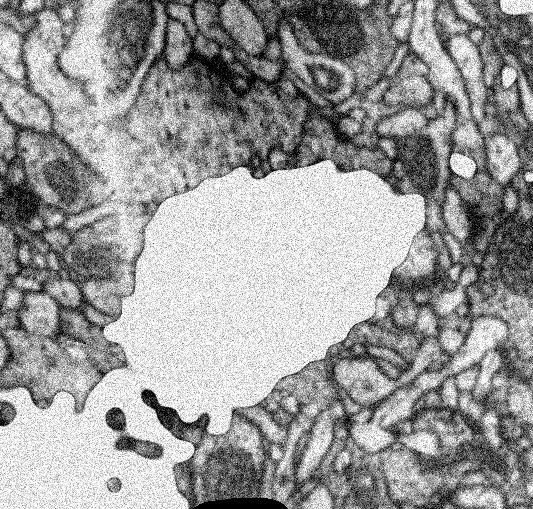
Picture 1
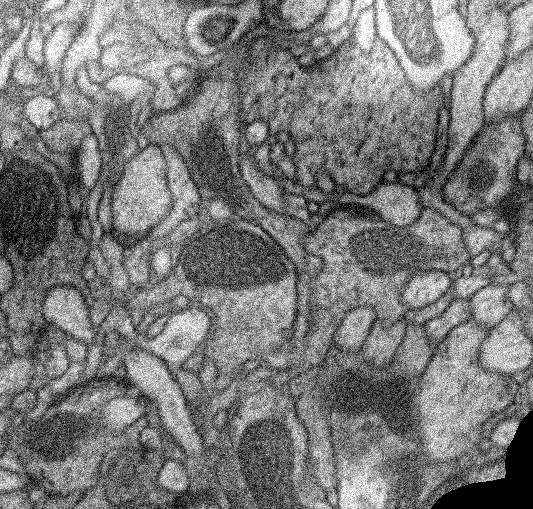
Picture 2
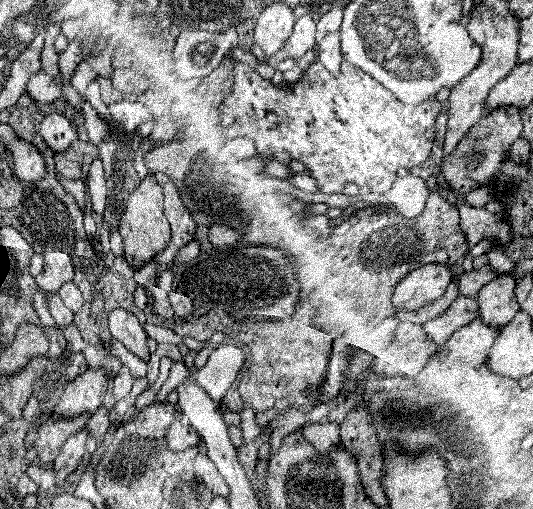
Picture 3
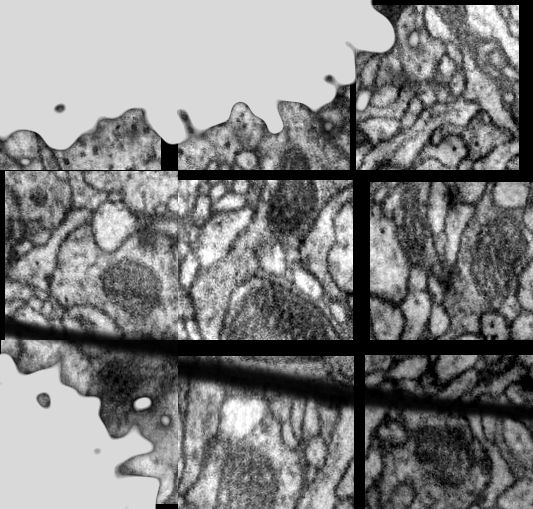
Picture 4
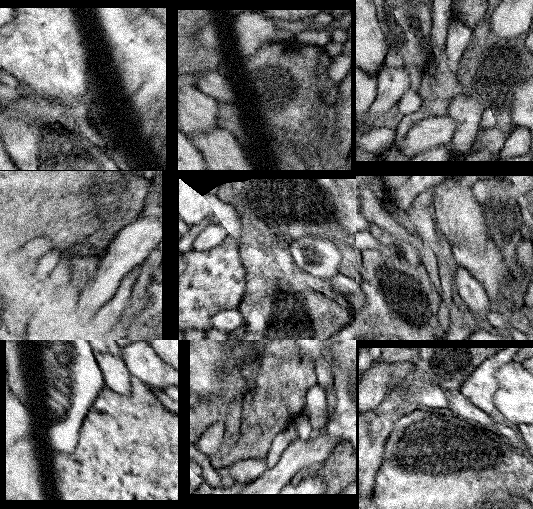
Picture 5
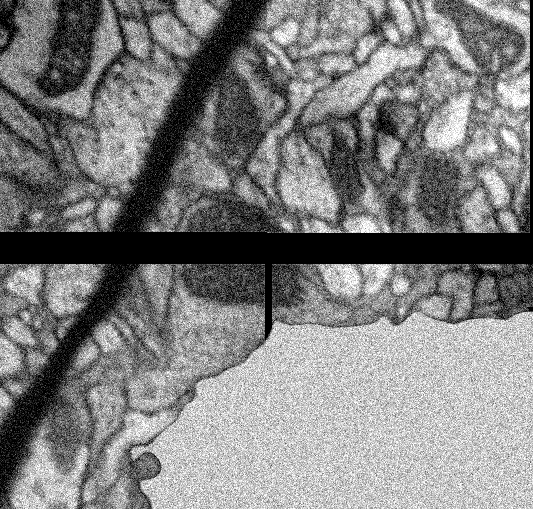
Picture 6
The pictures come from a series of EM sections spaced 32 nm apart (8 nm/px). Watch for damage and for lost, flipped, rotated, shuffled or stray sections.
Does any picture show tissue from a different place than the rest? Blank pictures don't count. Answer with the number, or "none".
none

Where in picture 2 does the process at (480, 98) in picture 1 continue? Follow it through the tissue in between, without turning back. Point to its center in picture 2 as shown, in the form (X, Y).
(56, 47)

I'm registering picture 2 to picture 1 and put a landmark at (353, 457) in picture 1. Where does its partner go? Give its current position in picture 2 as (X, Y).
(137, 436)

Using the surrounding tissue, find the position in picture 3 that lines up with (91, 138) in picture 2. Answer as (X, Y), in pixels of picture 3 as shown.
(99, 165)

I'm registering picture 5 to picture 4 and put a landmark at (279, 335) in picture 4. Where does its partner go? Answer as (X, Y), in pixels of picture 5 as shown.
(449, 453)

